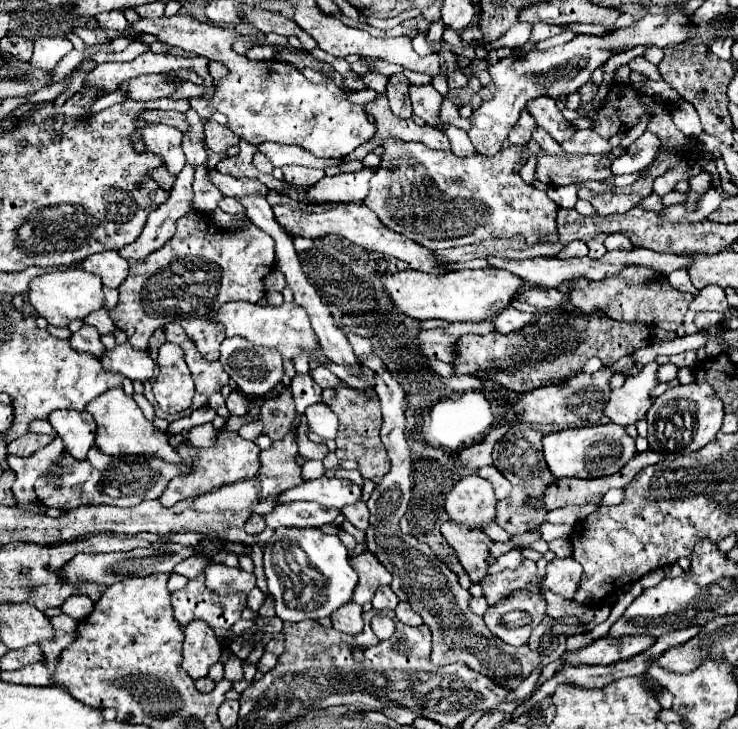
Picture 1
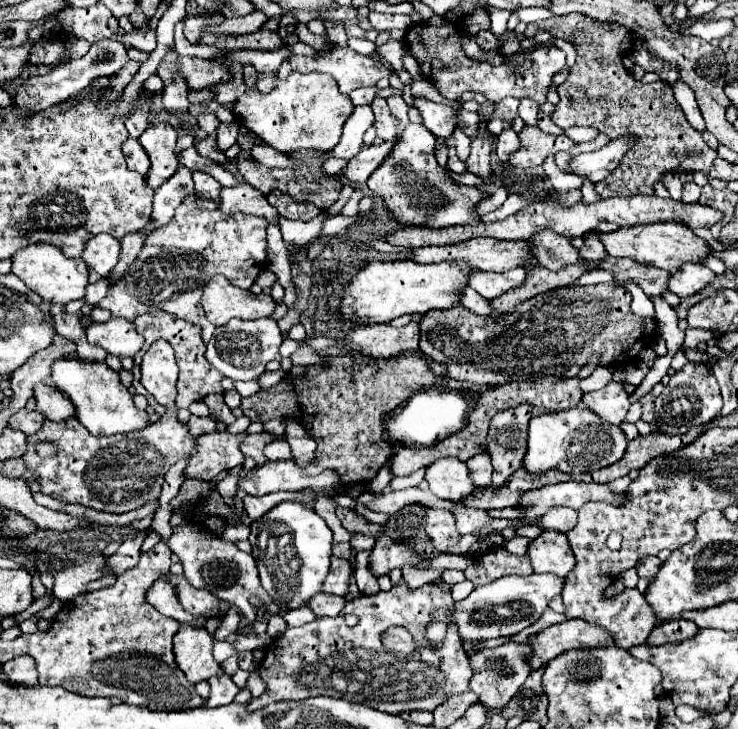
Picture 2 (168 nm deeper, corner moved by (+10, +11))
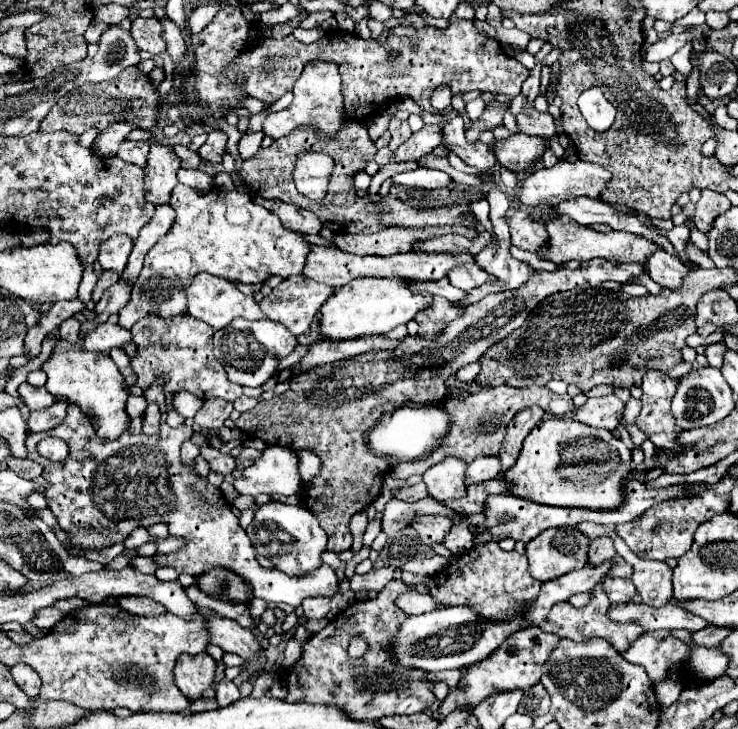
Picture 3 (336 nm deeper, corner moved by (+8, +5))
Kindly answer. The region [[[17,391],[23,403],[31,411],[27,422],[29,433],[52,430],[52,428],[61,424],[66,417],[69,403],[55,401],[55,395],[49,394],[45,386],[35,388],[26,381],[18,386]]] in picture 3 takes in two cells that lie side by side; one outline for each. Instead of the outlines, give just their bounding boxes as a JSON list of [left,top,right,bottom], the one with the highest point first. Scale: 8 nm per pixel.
[[17,381,55,411],[27,401,69,433]]

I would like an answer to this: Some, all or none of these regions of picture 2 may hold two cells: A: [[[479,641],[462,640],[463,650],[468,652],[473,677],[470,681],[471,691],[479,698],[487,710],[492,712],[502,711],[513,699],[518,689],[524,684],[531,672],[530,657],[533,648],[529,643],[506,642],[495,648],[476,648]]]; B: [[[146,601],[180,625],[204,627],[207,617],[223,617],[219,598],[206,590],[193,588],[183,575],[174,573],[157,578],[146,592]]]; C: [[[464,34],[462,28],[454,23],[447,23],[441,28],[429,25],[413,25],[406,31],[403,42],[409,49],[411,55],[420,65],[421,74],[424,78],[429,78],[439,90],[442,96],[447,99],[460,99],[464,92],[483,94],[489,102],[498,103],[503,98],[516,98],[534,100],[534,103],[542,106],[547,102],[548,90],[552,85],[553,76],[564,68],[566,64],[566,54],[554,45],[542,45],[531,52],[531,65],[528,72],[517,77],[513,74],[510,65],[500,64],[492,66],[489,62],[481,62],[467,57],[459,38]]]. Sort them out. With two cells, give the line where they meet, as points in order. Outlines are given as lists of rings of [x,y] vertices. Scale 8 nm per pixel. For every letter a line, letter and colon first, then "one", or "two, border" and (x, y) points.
A: one
B: two, border (167, 577), (174, 586), (178, 601), (191, 614), (203, 614), (206, 617)
C: one

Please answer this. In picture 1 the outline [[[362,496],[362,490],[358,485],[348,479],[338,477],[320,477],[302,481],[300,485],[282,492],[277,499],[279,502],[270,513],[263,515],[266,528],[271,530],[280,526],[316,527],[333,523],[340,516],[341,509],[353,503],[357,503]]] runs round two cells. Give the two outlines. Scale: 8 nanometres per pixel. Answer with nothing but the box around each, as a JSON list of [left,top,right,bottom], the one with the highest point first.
[[279,477,362,509],[263,501,341,530]]

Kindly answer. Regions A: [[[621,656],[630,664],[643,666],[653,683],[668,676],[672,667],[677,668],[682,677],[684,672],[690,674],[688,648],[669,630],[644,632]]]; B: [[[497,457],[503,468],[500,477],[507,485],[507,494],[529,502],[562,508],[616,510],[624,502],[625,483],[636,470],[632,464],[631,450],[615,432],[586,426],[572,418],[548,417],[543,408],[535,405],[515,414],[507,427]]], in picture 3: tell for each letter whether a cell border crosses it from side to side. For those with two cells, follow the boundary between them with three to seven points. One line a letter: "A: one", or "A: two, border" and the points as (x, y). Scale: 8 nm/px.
A: one
B: two, border (548, 417), (542, 419), (525, 436), (513, 464), (505, 470), (502, 469)

